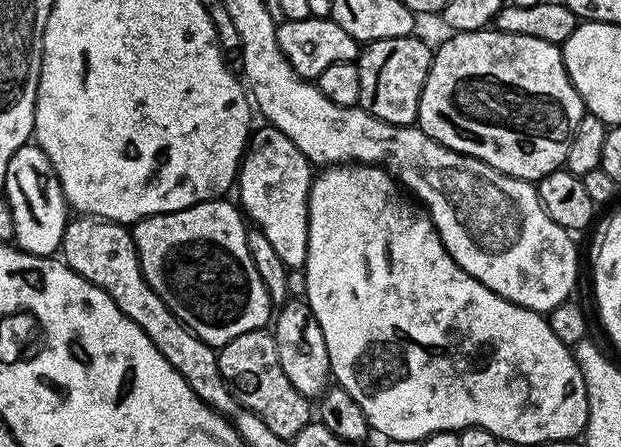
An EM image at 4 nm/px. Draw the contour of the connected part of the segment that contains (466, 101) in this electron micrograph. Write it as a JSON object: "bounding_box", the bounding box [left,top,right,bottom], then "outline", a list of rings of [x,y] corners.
{"bounding_box":[418,28,585,184],"outline":[[[494,28],[478,30],[477,32],[465,32],[464,34],[452,33],[451,39],[444,44],[440,50],[434,51],[431,60],[431,71],[425,80],[425,88],[421,92],[421,104],[419,105],[418,127],[424,130],[434,142],[440,142],[442,146],[447,146],[450,150],[457,151],[458,154],[468,154],[501,172],[505,172],[514,178],[524,178],[527,182],[535,184],[539,179],[549,172],[560,169],[567,161],[569,144],[577,132],[577,124],[581,124],[585,113],[585,107],[577,88],[567,75],[567,69],[563,63],[562,49],[556,43],[537,40],[533,36],[517,36],[516,34],[506,34]]]}

